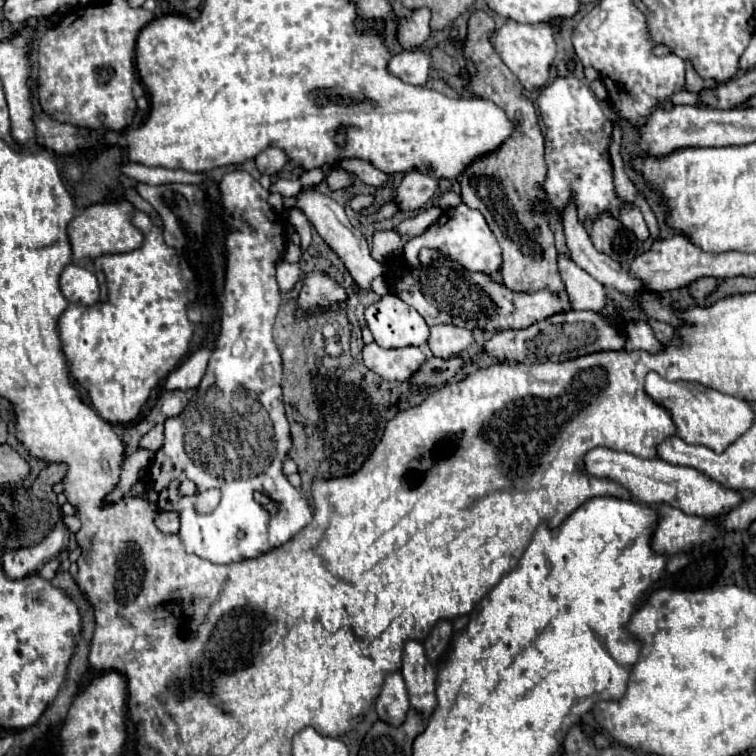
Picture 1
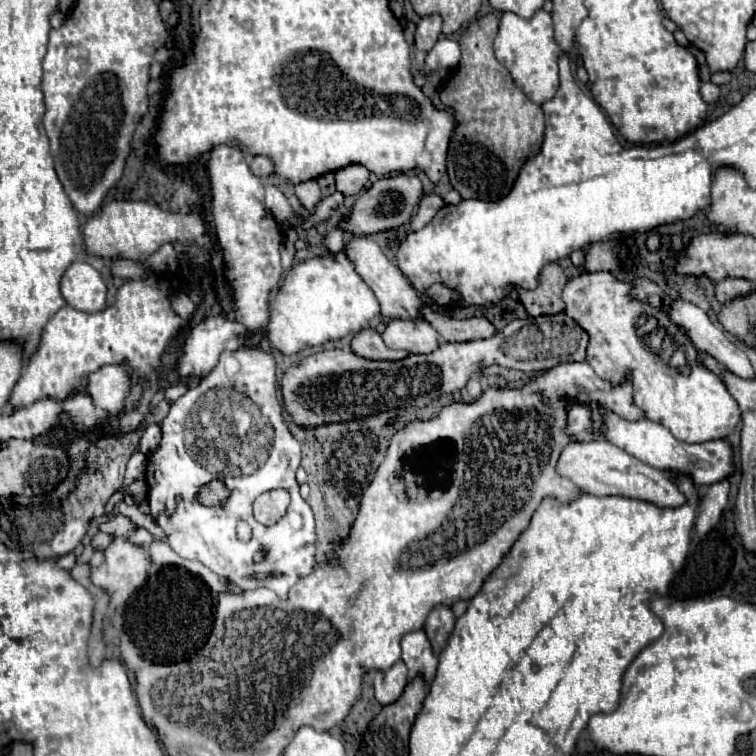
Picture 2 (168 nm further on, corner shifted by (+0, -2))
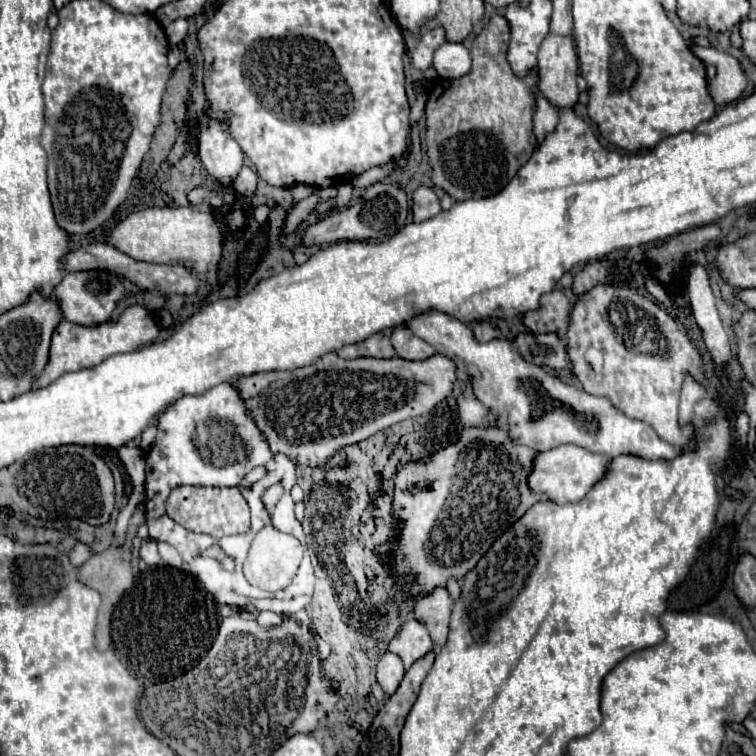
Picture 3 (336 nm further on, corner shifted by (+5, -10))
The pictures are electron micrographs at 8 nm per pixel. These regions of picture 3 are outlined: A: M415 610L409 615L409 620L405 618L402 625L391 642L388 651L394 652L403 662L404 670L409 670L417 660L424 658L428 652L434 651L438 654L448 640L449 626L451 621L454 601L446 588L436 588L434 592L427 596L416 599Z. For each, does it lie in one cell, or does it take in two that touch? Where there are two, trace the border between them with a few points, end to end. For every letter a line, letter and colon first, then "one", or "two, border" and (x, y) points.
A: two, border (412, 614), (428, 632), (434, 650)

